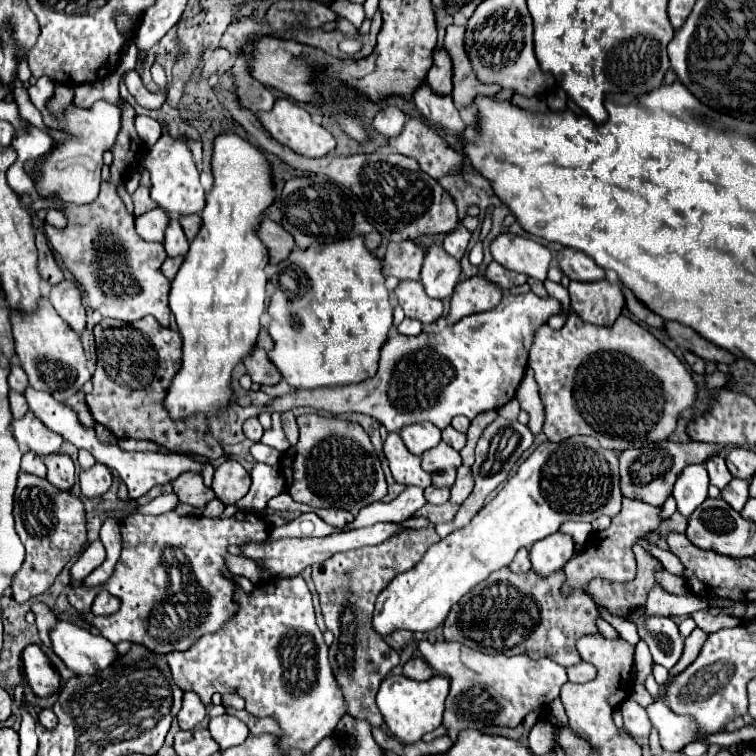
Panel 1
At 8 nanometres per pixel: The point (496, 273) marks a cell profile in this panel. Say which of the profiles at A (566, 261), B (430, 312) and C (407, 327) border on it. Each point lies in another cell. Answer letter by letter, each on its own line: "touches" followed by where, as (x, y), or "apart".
A: apart
B: apart
C: apart

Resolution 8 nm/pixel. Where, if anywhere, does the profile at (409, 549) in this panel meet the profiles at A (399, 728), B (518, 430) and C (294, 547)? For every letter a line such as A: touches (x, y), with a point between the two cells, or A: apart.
A: touches (375, 698)
B: touches (436, 532)
C: touches (358, 548)

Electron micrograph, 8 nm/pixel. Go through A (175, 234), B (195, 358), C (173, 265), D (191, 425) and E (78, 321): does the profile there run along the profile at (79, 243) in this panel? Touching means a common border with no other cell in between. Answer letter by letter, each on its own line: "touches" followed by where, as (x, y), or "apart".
A: touches (164, 249)
B: touches (168, 298)
C: touches (162, 272)
D: touches (137, 319)
E: touches (78, 286)

